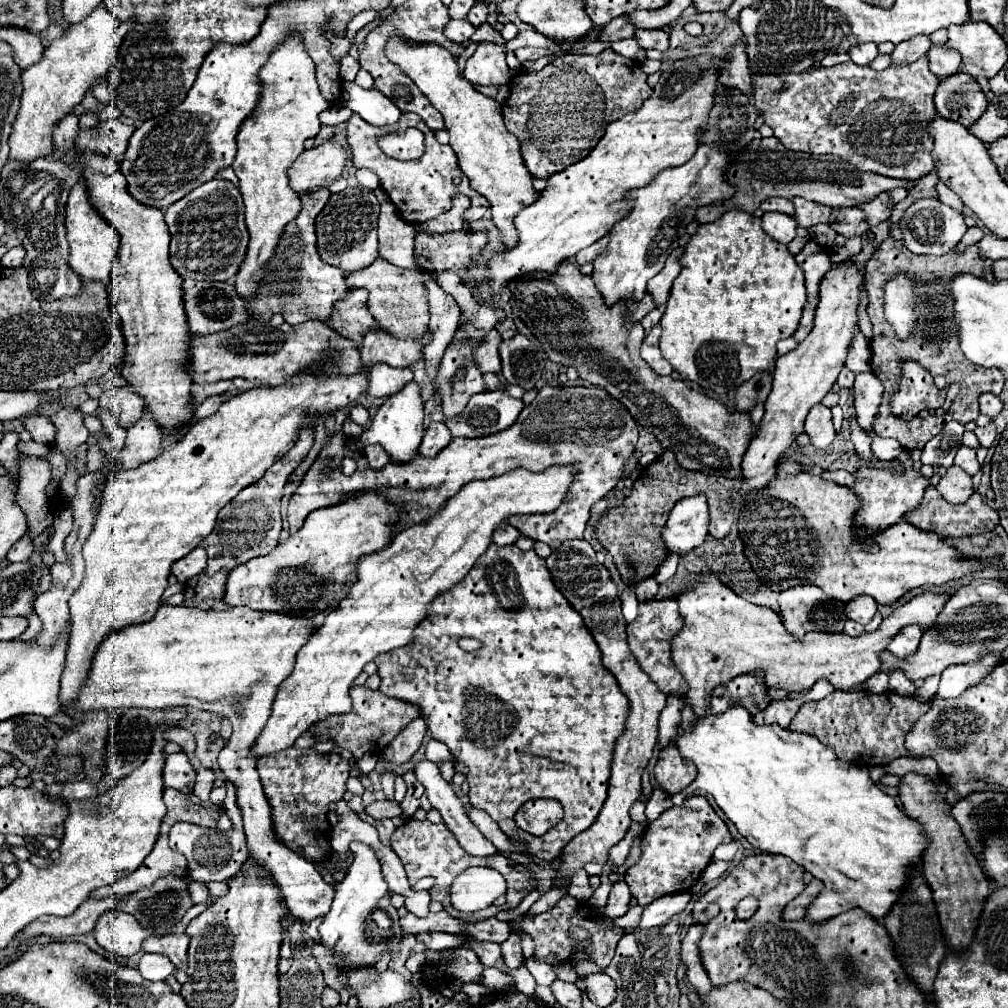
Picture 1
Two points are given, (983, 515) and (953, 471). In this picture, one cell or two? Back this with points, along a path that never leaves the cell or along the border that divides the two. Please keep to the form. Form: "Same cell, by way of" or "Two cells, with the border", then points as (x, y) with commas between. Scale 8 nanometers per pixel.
Two cells, with the border (936, 487), (939, 495), (946, 502), (953, 505), (968, 502), (971, 495), (975, 492)

